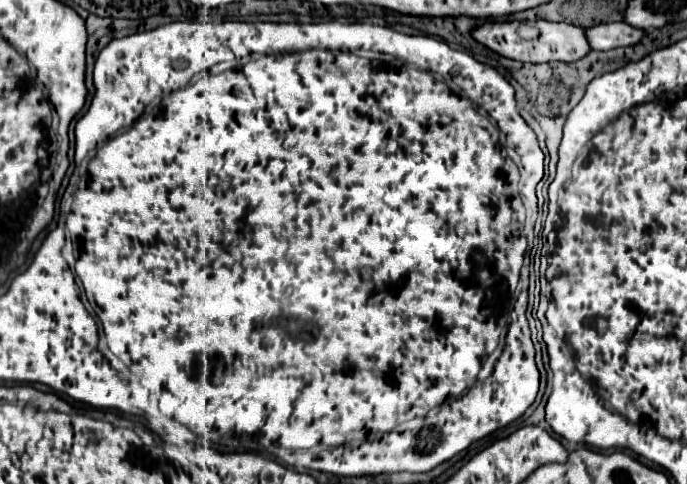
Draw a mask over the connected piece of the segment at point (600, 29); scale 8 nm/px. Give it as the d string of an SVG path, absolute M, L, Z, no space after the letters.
M599 23L587 27L585 37L591 51L607 51L607 49L635 45L643 37L643 31L627 23Z

